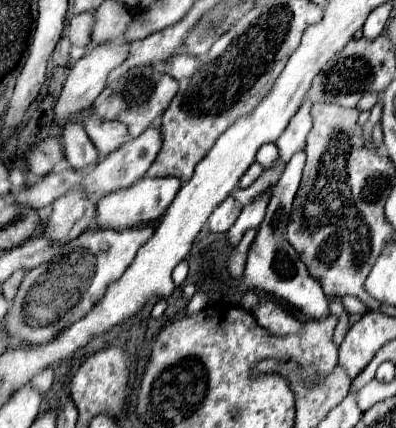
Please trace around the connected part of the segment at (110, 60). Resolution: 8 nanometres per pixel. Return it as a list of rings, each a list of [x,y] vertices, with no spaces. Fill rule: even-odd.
[[[120,41],[116,45],[102,45],[102,47],[96,47],[96,49],[90,49],[74,67],[72,71],[68,73],[66,77],[66,83],[62,87],[62,93],[54,105],[54,121],[56,123],[66,123],[70,121],[74,115],[90,109],[90,105],[94,103],[94,99],[102,93],[104,85],[106,85],[106,77],[108,73],[120,65],[120,61],[124,61],[124,53],[128,53],[128,43]]]

